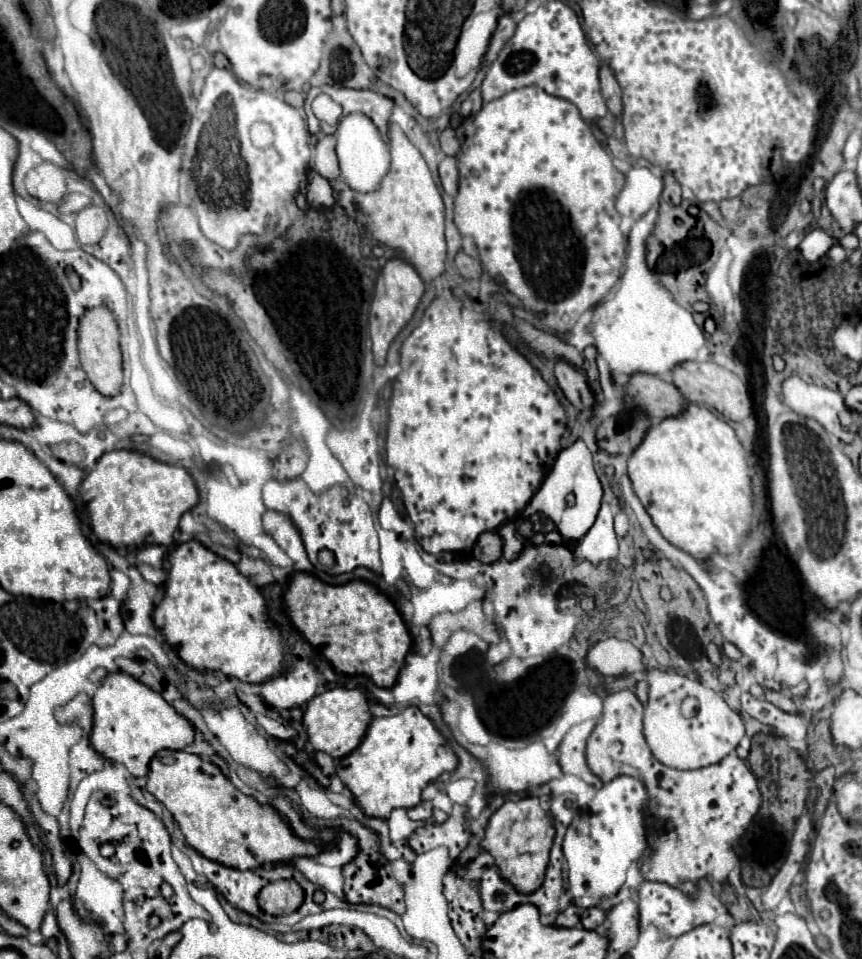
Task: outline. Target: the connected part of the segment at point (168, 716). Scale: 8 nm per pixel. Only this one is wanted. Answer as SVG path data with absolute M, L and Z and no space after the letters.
M125 672L107 674L93 694L91 744L99 756L123 764L131 776L145 776L149 760L161 750L183 750L195 738L193 726L177 714L161 694Z

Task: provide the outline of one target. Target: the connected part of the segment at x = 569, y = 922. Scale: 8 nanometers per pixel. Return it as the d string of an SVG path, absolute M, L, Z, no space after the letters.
M573 904L567 906L567 910L563 910L553 922L553 926L559 926L559 928L575 928L577 924L579 924L579 914Z

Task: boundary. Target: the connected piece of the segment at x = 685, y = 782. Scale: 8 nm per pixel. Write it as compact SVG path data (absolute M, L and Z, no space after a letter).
M631 690L611 692L603 700L603 716L587 740L587 764L589 770L603 782L617 776L633 776L645 784L649 800L643 810L645 832L651 838L651 856L647 860L647 870L641 870L645 880L665 882L683 890L689 898L695 896L697 886L705 878L713 878L719 884L727 882L729 872L739 864L739 846L747 828L753 824L755 814L761 806L761 792L757 780L745 762L737 754L725 756L721 762L697 768L697 770L677 770L661 764L649 750L643 736L643 704Z

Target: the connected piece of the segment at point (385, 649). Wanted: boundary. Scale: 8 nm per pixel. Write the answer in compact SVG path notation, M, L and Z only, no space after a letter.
M291 572L287 588L283 592L283 604L295 630L331 664L335 672L349 676L367 676L381 688L391 688L395 684L397 674L411 650L411 636L393 602L377 588L361 580L353 580L343 586L329 586L311 574Z

